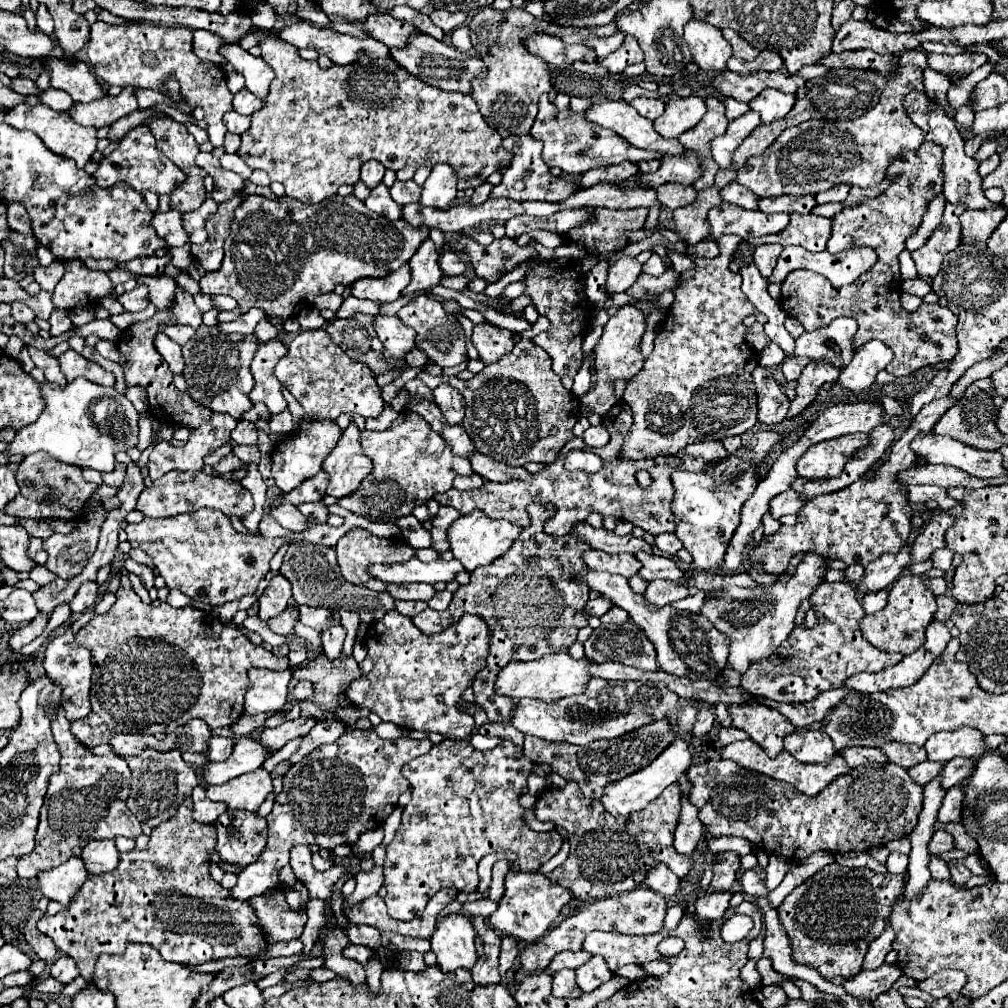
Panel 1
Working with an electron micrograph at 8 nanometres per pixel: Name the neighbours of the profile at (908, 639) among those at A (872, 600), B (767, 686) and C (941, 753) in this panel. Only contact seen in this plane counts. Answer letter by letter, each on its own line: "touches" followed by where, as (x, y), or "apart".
A: touches (883, 606)
B: touches (871, 644)
C: apart

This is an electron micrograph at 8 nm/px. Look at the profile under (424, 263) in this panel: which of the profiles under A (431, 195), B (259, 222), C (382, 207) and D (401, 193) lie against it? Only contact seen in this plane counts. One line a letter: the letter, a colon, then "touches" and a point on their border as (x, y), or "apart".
A: apart
B: touches (417, 250)
C: apart
D: apart

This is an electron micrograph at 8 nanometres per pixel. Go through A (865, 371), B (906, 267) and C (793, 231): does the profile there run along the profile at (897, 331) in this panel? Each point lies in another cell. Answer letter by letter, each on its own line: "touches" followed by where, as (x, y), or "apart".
A: touches (885, 345)
B: touches (899, 254)
C: touches (830, 233)

